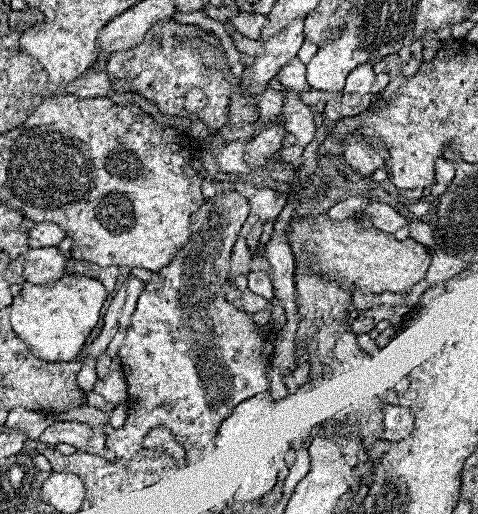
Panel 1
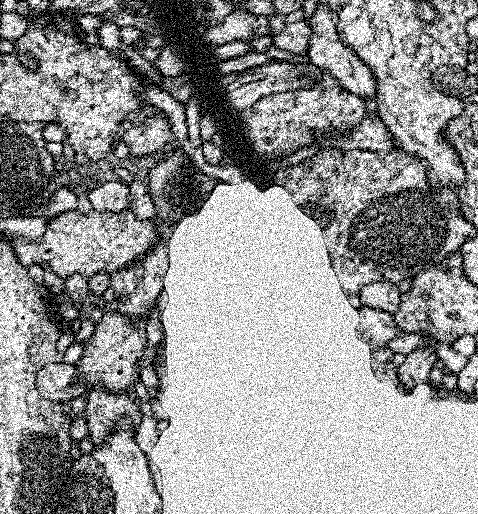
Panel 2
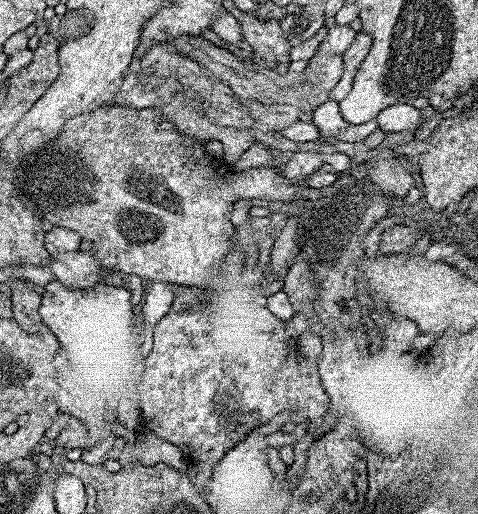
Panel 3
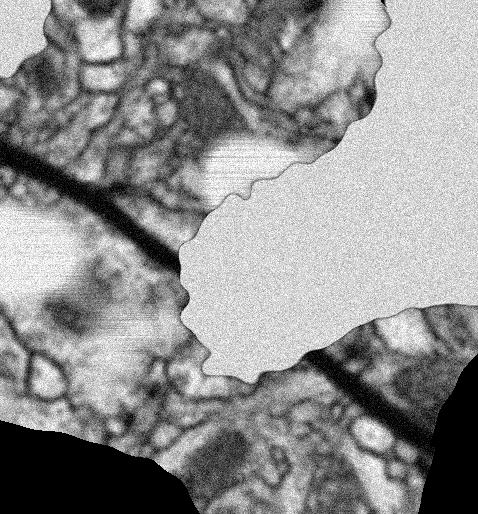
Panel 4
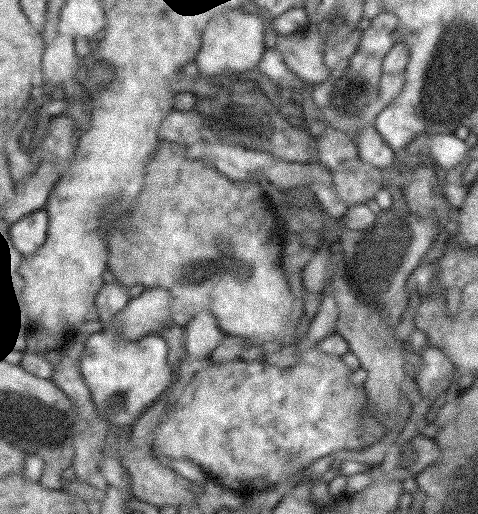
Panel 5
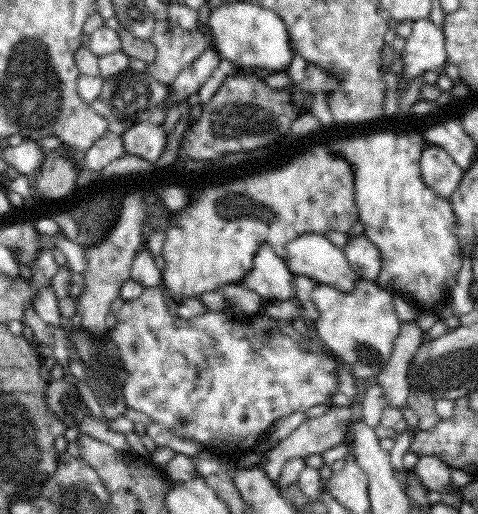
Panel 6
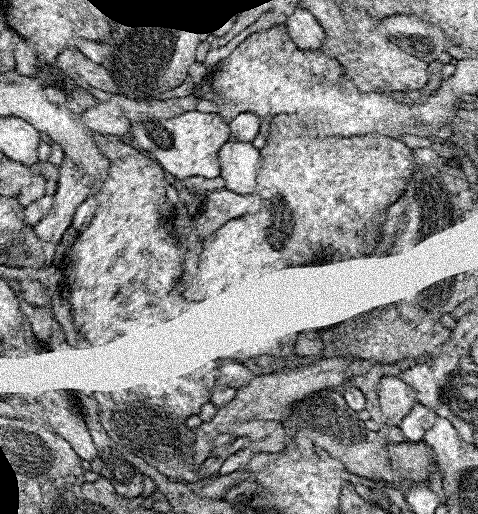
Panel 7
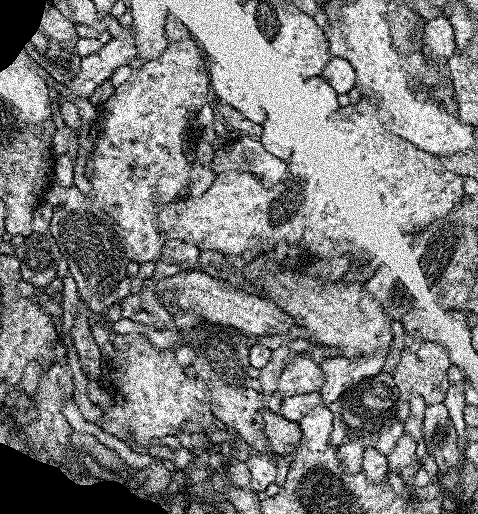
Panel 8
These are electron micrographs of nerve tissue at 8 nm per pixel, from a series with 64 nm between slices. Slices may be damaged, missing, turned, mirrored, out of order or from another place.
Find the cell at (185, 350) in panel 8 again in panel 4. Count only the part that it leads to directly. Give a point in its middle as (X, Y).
(259, 77)

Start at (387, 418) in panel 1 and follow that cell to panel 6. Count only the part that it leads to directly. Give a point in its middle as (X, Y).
(66, 401)

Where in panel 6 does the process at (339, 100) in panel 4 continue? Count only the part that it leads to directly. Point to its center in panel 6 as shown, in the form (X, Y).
(46, 307)

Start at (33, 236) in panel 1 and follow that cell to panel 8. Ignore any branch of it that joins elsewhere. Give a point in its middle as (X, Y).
(338, 73)

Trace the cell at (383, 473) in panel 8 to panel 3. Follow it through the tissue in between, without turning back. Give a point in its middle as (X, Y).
(357, 52)

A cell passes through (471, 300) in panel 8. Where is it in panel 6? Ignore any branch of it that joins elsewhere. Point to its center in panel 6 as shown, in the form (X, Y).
(244, 115)

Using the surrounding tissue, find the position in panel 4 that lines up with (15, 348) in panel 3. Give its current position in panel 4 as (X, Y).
(208, 441)

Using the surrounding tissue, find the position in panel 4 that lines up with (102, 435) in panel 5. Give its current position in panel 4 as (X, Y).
(260, 407)

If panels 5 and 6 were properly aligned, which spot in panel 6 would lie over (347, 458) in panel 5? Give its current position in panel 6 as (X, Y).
(127, 416)

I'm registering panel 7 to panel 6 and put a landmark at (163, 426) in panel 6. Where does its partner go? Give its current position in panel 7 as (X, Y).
(82, 335)

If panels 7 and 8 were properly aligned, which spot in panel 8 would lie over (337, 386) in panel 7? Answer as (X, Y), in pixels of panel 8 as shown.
(252, 334)

